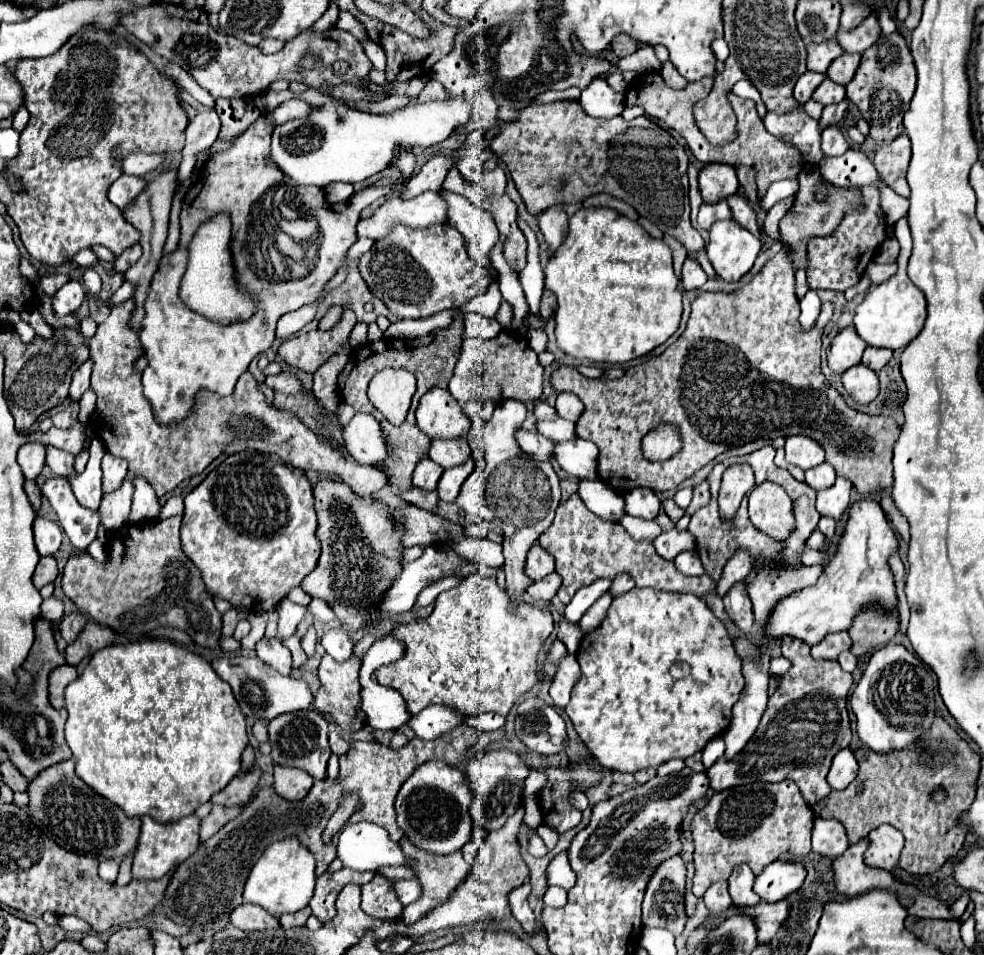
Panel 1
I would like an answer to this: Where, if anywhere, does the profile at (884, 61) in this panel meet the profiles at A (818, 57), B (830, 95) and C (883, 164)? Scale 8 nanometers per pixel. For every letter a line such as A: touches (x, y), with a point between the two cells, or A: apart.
A: apart
B: touches (845, 92)
C: touches (892, 140)

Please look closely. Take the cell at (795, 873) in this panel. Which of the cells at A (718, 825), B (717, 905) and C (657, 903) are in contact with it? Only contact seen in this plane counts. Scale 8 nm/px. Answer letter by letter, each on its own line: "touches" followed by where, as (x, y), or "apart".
A: touches (776, 860)
B: apart
C: apart

